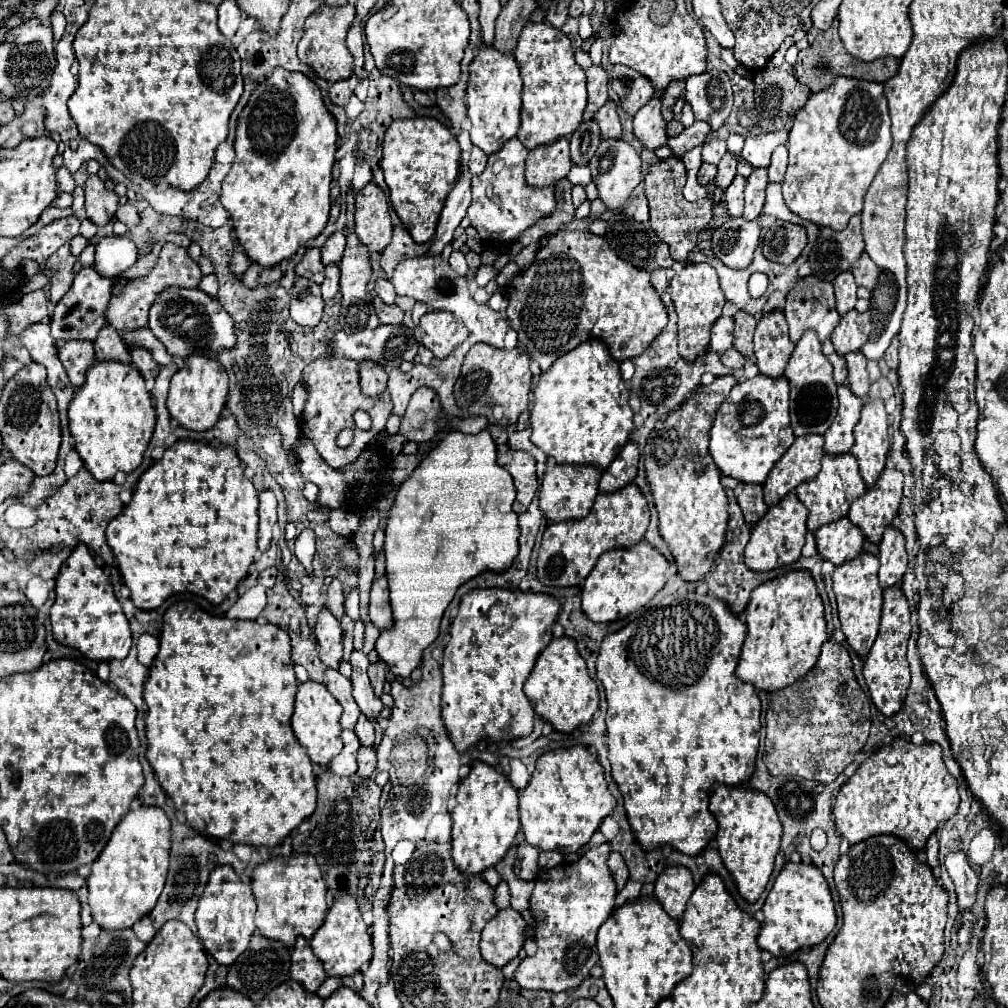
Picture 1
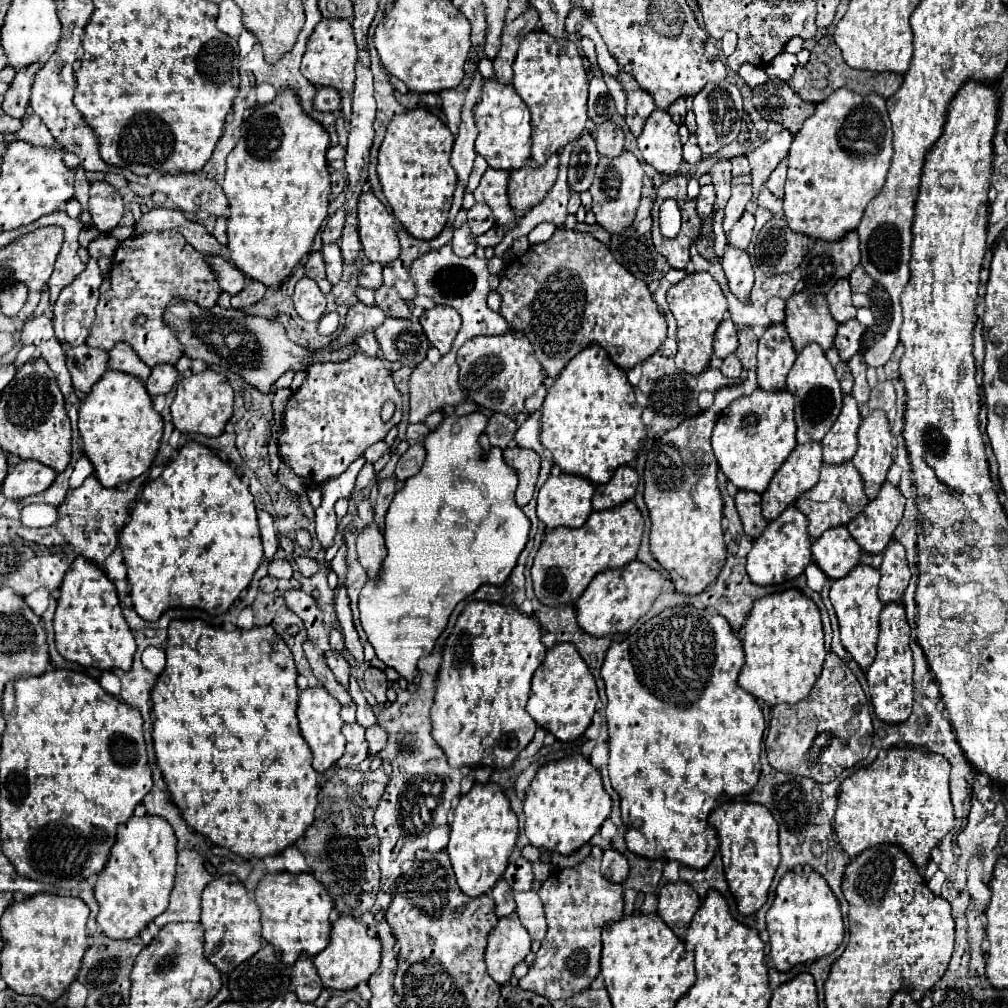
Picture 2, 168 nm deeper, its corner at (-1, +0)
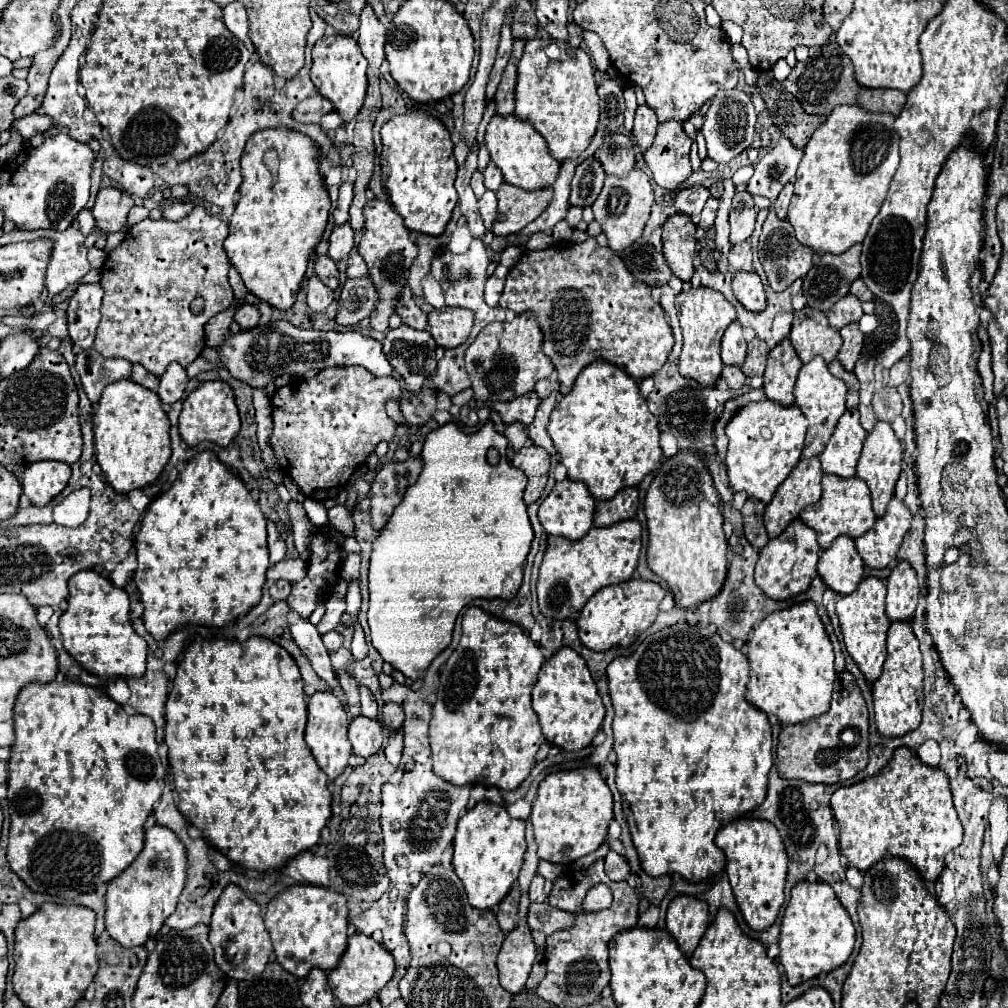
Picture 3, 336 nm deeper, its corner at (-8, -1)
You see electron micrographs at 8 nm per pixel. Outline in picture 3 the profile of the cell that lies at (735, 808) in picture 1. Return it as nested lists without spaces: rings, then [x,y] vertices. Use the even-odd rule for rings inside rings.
[[[737,818],[715,836],[715,844],[725,852],[727,876],[739,910],[751,930],[767,930],[783,906],[787,878],[787,854],[777,828],[767,820]]]

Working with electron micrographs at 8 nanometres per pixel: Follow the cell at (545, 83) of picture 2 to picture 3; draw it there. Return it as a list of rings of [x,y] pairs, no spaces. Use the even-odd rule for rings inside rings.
[[[533,38],[527,40],[523,58],[517,64],[517,86],[515,86],[515,118],[529,122],[549,144],[549,152],[555,160],[563,162],[567,158],[577,158],[593,140],[599,122],[599,96],[593,78],[593,66],[587,52],[573,48],[569,42],[553,38]]]

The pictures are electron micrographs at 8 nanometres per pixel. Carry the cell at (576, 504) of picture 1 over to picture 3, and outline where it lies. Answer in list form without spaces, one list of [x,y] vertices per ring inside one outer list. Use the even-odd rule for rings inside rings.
[[[563,480],[539,506],[539,522],[547,534],[579,540],[593,526],[595,498],[583,482]]]

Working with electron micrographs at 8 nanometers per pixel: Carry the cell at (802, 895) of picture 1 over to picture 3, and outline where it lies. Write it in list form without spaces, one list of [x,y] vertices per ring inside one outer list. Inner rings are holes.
[[[821,880],[817,882],[799,882],[791,890],[791,900],[785,908],[781,922],[779,938],[779,962],[785,968],[787,980],[791,986],[807,982],[821,972],[831,972],[847,962],[855,946],[855,928],[847,910],[837,900],[835,892]]]

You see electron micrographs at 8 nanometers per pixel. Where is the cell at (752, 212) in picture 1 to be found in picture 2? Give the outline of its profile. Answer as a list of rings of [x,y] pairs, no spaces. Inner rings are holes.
[[[744,213],[738,223],[732,227],[730,235],[728,235],[728,243],[740,247],[740,249],[746,249],[748,243],[750,243],[750,237],[752,237],[752,231],[754,231],[754,215],[752,213]]]

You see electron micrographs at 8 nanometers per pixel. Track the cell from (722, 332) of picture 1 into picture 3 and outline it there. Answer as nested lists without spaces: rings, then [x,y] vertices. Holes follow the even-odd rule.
[[[735,320],[735,322],[729,324],[729,328],[723,334],[723,340],[721,340],[721,360],[723,360],[723,364],[741,366],[743,360],[745,360],[745,352],[747,352],[747,342],[743,338],[743,328]]]

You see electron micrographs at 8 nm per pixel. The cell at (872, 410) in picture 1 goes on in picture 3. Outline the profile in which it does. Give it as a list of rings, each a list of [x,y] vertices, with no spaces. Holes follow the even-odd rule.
[[[877,422],[873,432],[867,436],[859,464],[857,464],[857,476],[867,482],[869,490],[871,490],[871,498],[873,498],[873,510],[875,516],[881,518],[889,500],[895,494],[895,484],[899,480],[901,474],[901,462],[903,462],[903,444],[895,438],[895,432],[891,428],[891,424],[887,422]]]

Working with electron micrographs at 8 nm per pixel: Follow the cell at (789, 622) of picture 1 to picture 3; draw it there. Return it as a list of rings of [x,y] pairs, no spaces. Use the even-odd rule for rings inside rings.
[[[801,602],[787,610],[773,612],[767,616],[751,634],[747,642],[747,658],[751,666],[751,678],[747,684],[745,698],[757,710],[765,712],[767,716],[773,714],[781,724],[799,724],[811,718],[817,718],[827,712],[831,702],[833,684],[837,680],[837,672],[833,668],[833,648],[829,636],[817,616],[817,608],[813,602]]]

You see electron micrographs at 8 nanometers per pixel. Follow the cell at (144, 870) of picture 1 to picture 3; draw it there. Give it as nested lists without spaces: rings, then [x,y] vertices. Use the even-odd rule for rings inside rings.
[[[155,824],[145,832],[145,846],[141,854],[125,868],[117,878],[107,884],[107,912],[105,926],[109,936],[123,948],[145,946],[149,938],[155,938],[165,920],[175,912],[179,894],[185,884],[187,856],[181,840],[165,826]]]

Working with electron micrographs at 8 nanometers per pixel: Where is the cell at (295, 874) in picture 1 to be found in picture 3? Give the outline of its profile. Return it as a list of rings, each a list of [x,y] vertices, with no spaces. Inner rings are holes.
[[[293,886],[279,894],[265,912],[265,928],[271,936],[277,962],[297,978],[307,978],[311,968],[333,970],[347,950],[347,900],[343,894],[321,886]]]

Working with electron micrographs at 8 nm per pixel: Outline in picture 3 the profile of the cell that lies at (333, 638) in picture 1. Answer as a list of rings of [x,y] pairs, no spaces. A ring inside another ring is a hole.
[[[341,674],[339,676],[339,684],[341,684],[343,692],[345,692],[345,698],[347,698],[347,706],[349,706],[351,716],[357,718],[361,714],[361,706],[359,706],[359,684],[349,674]]]

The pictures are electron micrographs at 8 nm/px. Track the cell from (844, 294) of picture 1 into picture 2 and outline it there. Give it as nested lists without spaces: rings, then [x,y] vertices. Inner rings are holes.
[[[840,279],[830,291],[828,291],[828,305],[832,311],[832,317],[838,323],[844,323],[852,317],[856,317],[856,307],[852,305],[852,289],[848,287],[848,279]]]

